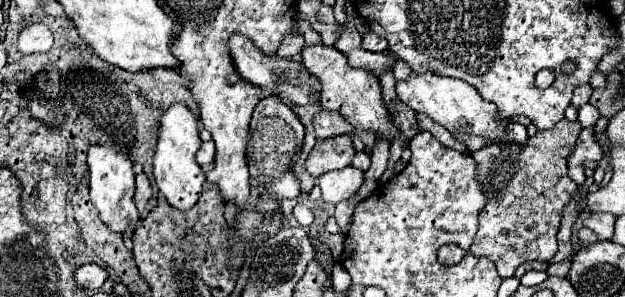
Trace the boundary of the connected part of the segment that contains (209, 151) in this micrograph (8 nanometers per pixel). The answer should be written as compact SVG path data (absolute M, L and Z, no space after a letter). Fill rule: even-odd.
M208 141L208 143L202 143L198 155L196 155L196 161L204 167L204 165L210 165L214 161L214 143Z

